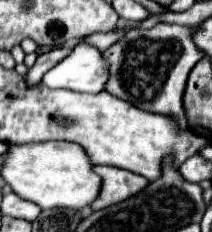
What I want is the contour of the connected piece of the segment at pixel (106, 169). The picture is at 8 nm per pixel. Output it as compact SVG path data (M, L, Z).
M93 166L93 172L101 176L101 190L97 198L91 202L93 210L101 210L117 202L123 202L125 198L143 190L149 182L147 178L141 178L139 174L113 168L113 166Z

